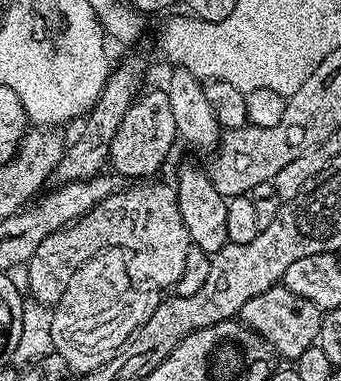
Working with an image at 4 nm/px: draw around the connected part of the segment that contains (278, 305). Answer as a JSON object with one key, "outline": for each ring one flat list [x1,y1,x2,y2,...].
{"outline":[[282,284,261,292,261,296,253,296,253,300,246,302,238,312,244,326,260,334,278,357,280,354,288,360,299,358,305,348,318,343,323,315,324,311,319,310,317,304,309,304,309,300,293,296,293,292,289,292,289,288]]}

